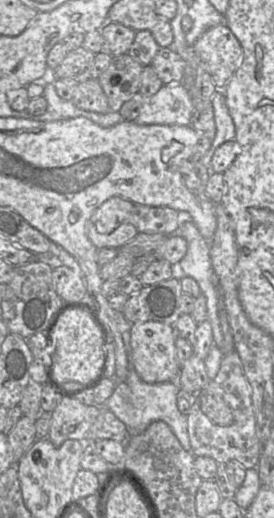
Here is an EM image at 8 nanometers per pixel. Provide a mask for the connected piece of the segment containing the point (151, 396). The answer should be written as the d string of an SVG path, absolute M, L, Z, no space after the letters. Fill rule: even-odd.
M130 362L130 372L125 380L118 381L112 395L105 403L105 407L111 410L124 424L127 426L132 433L140 433L144 431L147 426L154 421L163 421L166 423L183 448L187 451L191 451L190 440L187 432L187 416L181 413L177 407L177 398L181 391L181 388L177 381L167 381L163 383L147 383L143 381L138 374L131 368Z

